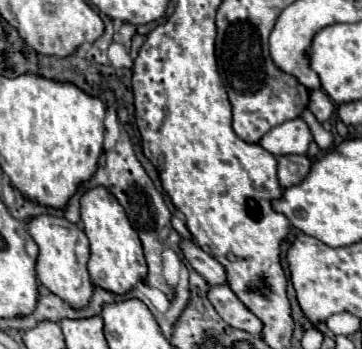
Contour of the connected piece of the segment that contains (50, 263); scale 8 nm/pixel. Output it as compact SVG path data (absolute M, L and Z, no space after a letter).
M46 214L32 218L28 224L28 232L40 248L36 260L36 272L42 286L46 286L56 296L62 296L62 300L66 300L66 304L70 304L72 308L86 308L94 292L94 284L90 282L88 268L86 268L90 258L90 246L86 234L66 218L56 218Z

